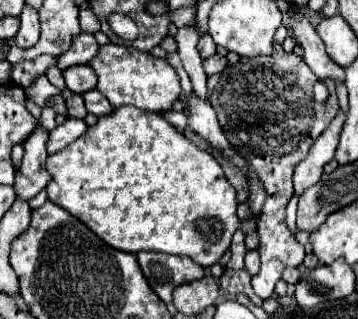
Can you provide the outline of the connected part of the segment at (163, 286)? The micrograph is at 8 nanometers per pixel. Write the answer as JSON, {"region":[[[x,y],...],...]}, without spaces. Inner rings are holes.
{"region":[[[142,251],[136,257],[148,285],[164,303],[172,301],[174,287],[196,281],[204,275],[204,269],[188,257],[150,253],[150,251],[148,253]]]}

